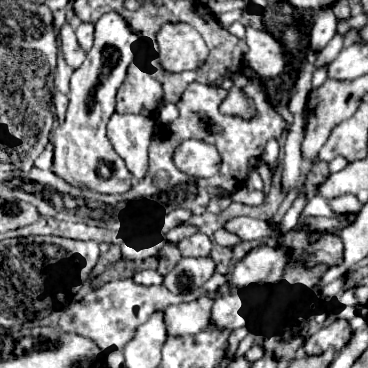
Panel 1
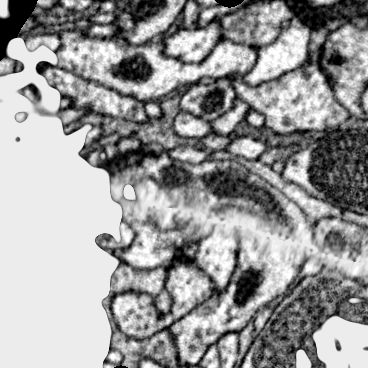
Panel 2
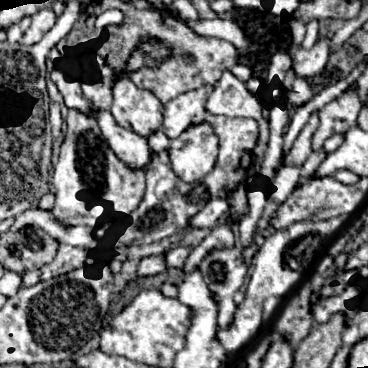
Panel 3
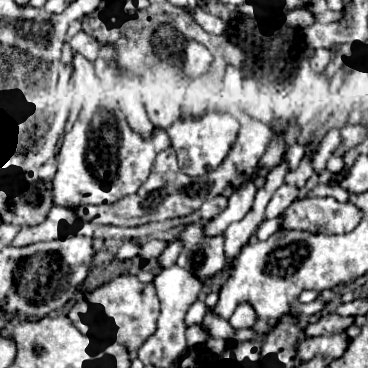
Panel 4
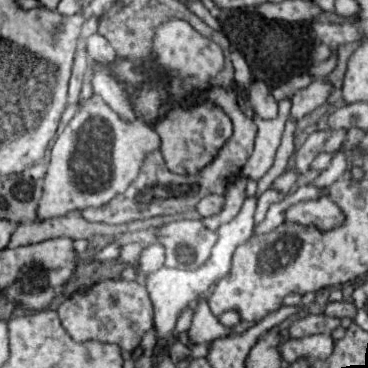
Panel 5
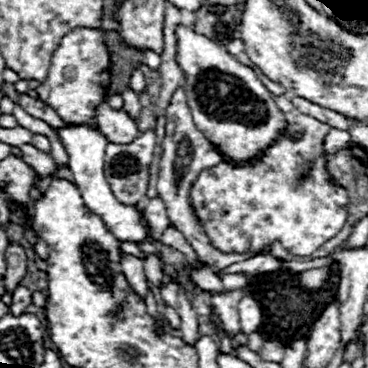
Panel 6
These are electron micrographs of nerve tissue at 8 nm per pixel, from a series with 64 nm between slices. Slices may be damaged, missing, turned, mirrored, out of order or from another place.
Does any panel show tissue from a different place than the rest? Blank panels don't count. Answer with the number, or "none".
none

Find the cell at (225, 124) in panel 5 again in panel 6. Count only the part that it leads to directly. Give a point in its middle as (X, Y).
(285, 195)

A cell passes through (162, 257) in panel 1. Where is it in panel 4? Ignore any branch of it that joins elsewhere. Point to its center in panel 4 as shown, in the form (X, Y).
(177, 289)

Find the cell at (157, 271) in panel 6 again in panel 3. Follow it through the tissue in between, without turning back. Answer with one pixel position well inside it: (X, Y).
(302, 145)

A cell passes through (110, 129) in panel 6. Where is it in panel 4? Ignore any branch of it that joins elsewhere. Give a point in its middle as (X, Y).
(168, 258)

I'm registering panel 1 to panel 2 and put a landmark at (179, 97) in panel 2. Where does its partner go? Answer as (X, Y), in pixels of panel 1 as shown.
(218, 261)

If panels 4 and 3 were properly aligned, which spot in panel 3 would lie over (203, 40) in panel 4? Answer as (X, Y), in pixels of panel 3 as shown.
(189, 42)

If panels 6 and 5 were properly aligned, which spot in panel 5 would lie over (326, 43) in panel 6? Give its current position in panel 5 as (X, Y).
(11, 84)

